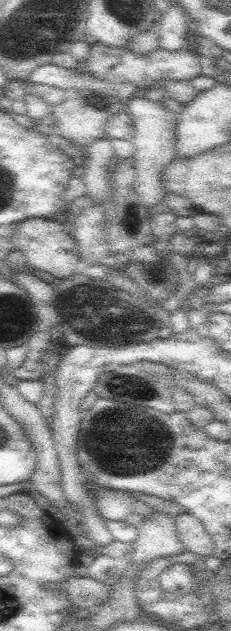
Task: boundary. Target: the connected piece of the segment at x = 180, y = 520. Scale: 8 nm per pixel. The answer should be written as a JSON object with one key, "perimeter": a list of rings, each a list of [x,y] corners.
{"perimeter":[[[188,512],[176,516],[176,526],[184,548],[206,559],[213,556],[215,540],[208,534],[203,521]]]}

